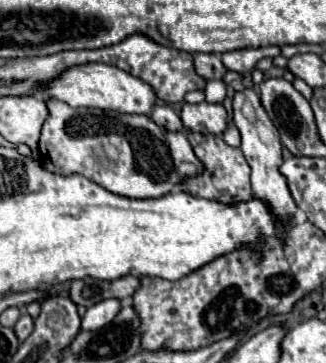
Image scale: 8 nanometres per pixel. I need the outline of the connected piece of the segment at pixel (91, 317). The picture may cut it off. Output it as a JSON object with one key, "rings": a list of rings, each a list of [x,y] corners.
{"rings":[[[109,298],[103,302],[97,302],[95,306],[87,308],[83,320],[81,320],[81,328],[83,330],[99,330],[105,324],[109,324],[117,312],[121,310],[121,302],[117,298]]]}

